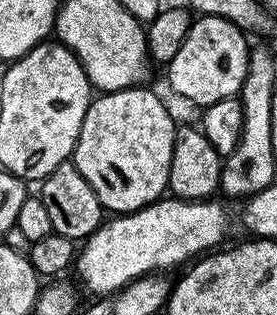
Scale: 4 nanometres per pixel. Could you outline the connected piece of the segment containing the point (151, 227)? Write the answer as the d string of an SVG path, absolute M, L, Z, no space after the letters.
M166 196L166 199L155 200L142 210L135 210L133 214L114 216L103 221L102 225L85 239L86 246L77 251L76 271L78 278L86 282L88 289L94 296L113 296L122 287L138 278L145 278L155 272L166 272L181 262L189 263L215 248L221 247L230 230L230 214L218 203L218 200L203 200L201 202L189 202L183 198Z

